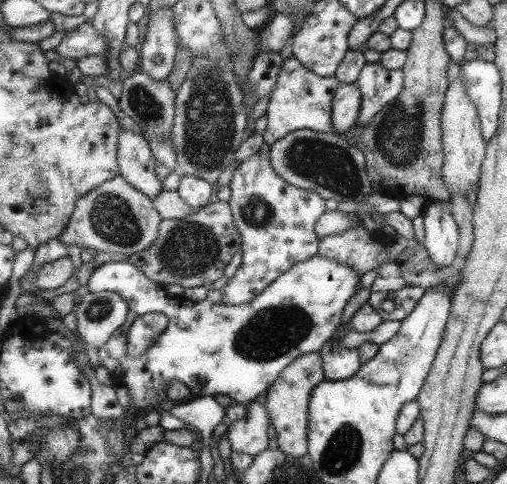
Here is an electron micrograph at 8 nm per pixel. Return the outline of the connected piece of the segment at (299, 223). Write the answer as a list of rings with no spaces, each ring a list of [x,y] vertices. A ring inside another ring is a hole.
[[[257,152],[244,159],[233,170],[228,185],[231,191],[228,203],[242,239],[242,258],[233,278],[221,288],[220,303],[241,305],[261,294],[296,263],[318,253],[313,224],[325,211],[325,200],[314,191],[293,187],[277,177],[269,165],[268,153],[259,156]]]

